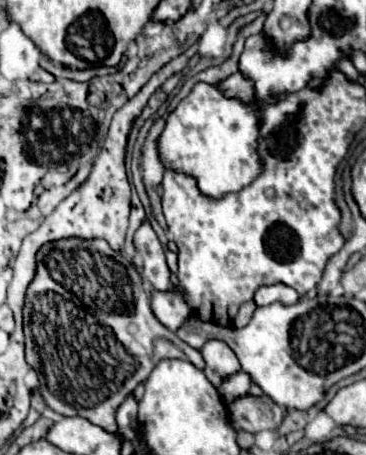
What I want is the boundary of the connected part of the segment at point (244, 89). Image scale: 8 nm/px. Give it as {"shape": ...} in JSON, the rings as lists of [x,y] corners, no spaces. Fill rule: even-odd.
{"shape":[[[235,72],[223,80],[223,92],[231,92],[231,96],[251,96],[251,84],[247,84],[247,80]]]}

